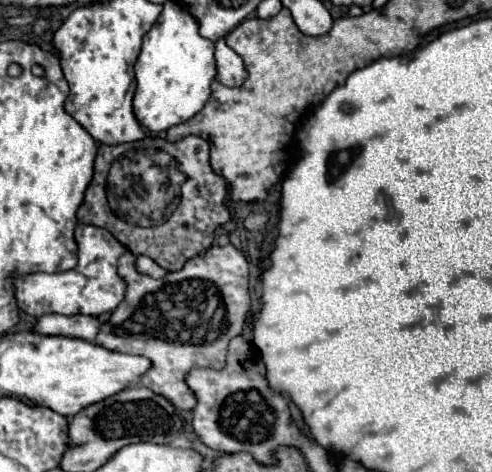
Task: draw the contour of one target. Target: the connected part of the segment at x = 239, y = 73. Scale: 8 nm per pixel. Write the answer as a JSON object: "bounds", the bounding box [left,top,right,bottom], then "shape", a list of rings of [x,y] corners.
{"bounds":[215,40,247,86],"shape":[[[217,40],[215,42],[215,58],[217,58],[217,80],[223,84],[223,86],[241,86],[247,78],[247,70],[245,70],[245,64],[241,60],[239,54],[235,54],[227,44],[225,40]]]}

